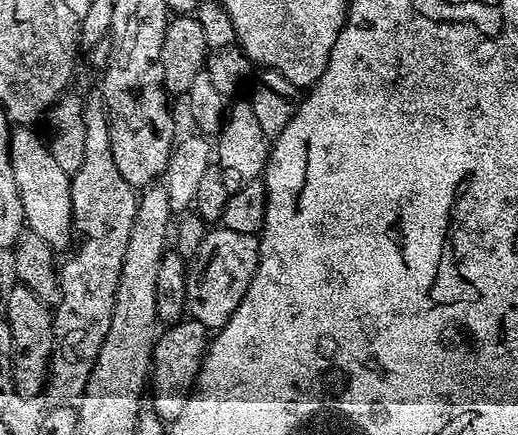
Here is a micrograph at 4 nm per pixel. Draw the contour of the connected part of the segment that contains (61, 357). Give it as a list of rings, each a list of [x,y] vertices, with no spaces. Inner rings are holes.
[[[87,95],[84,111],[84,162],[80,170],[73,173],[70,182],[73,231],[77,235],[79,232],[82,237],[79,240],[77,237],[76,247],[69,253],[71,256],[63,264],[61,261],[60,295],[52,312],[55,346],[50,359],[48,396],[50,392],[54,402],[70,402],[81,396],[92,374],[92,366],[100,354],[100,346],[104,346],[108,326],[112,326],[118,279],[138,209],[139,193],[126,181],[124,174],[116,170],[116,162],[112,158],[110,122],[106,119],[103,97]]]

